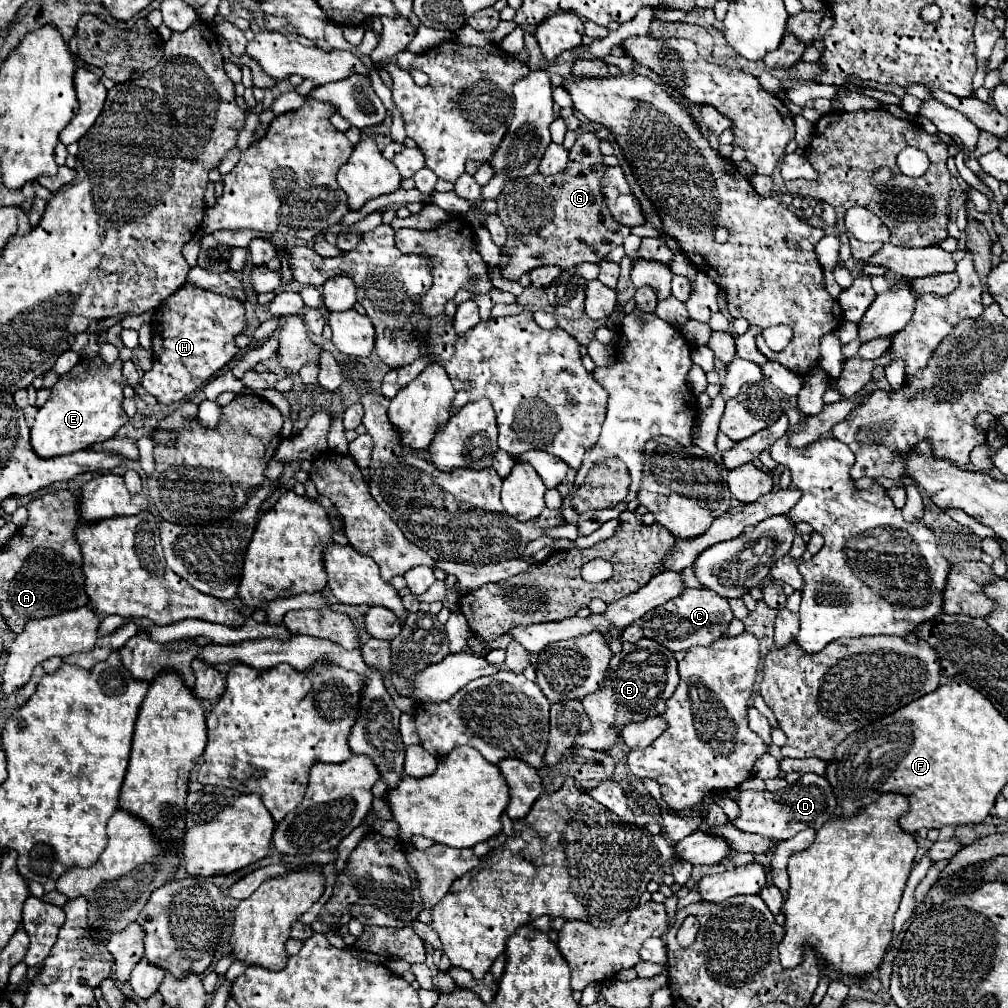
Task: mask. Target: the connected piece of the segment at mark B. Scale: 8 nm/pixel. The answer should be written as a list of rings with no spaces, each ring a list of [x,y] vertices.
[[[647,637],[639,639],[637,643],[623,643],[621,653],[611,657],[607,675],[599,689],[583,697],[585,713],[591,719],[591,731],[579,735],[579,739],[575,739],[575,745],[595,751],[609,751],[619,739],[619,731],[611,729],[621,729],[631,721],[645,721],[647,717],[663,713],[665,701],[669,695],[673,695],[677,683],[679,675],[673,651],[667,651],[667,647]]]

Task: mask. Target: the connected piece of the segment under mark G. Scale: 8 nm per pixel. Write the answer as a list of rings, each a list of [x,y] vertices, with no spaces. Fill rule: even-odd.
[[[581,133],[571,147],[567,167],[557,175],[529,175],[527,179],[505,181],[497,197],[497,215],[507,227],[507,243],[501,249],[499,269],[507,279],[519,279],[523,273],[541,265],[557,265],[561,269],[577,263],[599,263],[611,249],[623,245],[631,233],[623,223],[615,223],[601,193],[601,179],[607,171],[599,137]]]

